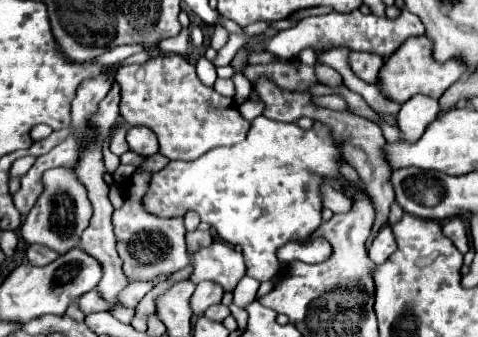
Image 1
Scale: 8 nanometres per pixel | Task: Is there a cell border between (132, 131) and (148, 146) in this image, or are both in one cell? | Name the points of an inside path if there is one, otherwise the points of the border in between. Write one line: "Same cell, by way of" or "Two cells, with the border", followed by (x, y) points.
Same cell, by way of (142, 138)

